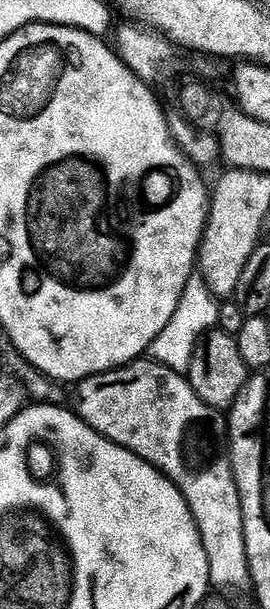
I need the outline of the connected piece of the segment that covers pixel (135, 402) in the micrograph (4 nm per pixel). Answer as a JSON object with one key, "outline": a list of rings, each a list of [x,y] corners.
{"outline":[[[141,358],[111,372],[97,372],[79,381],[80,419],[87,422],[95,432],[118,446],[141,456],[148,464],[153,464],[159,472],[173,480],[178,490],[186,498],[192,516],[200,527],[202,546],[210,562],[210,578],[215,587],[232,588],[249,579],[246,538],[244,537],[244,515],[238,486],[232,469],[232,454],[228,442],[228,421],[219,408],[212,408],[192,389],[181,373],[170,370],[148,358]]]}

